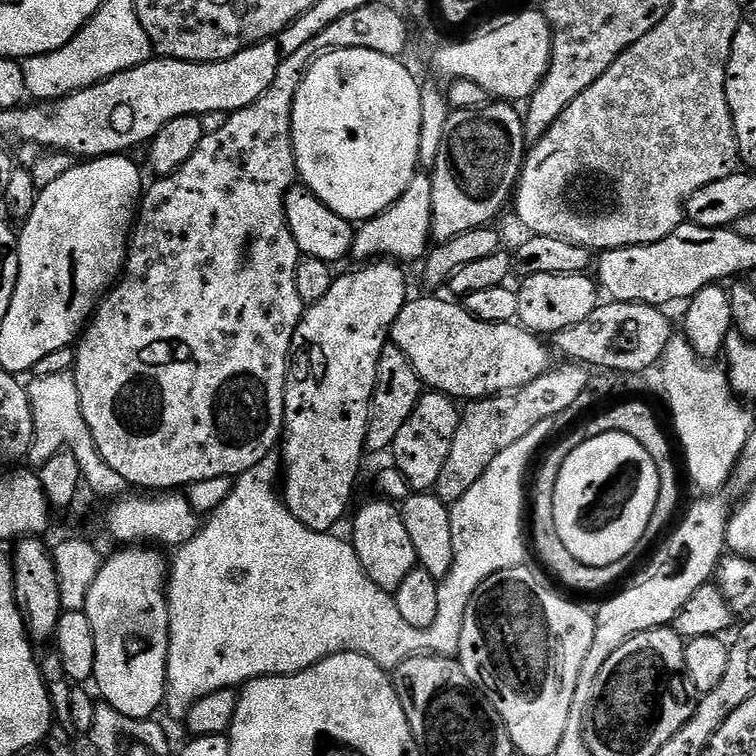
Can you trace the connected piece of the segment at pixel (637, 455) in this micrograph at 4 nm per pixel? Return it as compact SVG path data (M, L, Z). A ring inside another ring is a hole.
M607 432L598 438L590 438L578 446L562 462L558 482L554 486L554 526L558 526L558 538L562 538L566 550L578 558L578 562L590 566L610 566L622 558L632 556L639 544L645 543L646 526L654 514L654 506L660 501L660 479L654 458L646 454L634 438L621 432Z

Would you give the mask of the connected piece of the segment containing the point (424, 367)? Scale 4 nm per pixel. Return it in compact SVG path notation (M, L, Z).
M424 296L421 300L409 299L398 314L390 333L391 343L396 344L398 350L406 354L406 358L410 358L410 366L414 366L422 383L431 391L442 392L460 402L482 400L485 396L496 396L499 392L509 392L526 386L526 382L534 382L534 378L546 374L553 367L553 353L545 341L545 345L540 341L543 339L537 333L529 332L516 322L491 324L479 320L465 310L463 303L448 300L435 300L432 296Z

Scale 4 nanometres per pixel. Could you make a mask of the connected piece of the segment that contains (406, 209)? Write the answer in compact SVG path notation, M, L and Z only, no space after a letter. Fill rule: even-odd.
M420 170L417 171L417 174L414 178L410 178L410 186L406 186L406 190L403 192L403 194L397 198L395 202L392 203L392 205L382 214L378 214L376 217L374 217L372 220L366 220L363 221L355 229L354 235L352 237L352 250L350 253L351 259L356 259L360 261L356 262L375 262L381 258L387 258L393 262L405 262L404 260L416 260L419 261L421 257L425 255L429 251L430 243L428 244L428 240L430 241L430 237L432 236L432 178L431 175L427 171Z

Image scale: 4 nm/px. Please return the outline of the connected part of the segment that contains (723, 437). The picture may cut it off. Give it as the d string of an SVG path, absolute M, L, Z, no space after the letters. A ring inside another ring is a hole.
M676 334L666 346L658 365L660 380L664 383L664 396L672 411L672 424L684 447L688 472L704 494L719 493L719 488L733 479L736 463L754 426L752 412L748 409L751 407L741 402L729 386L727 371L712 364L715 363L699 356L683 335Z

